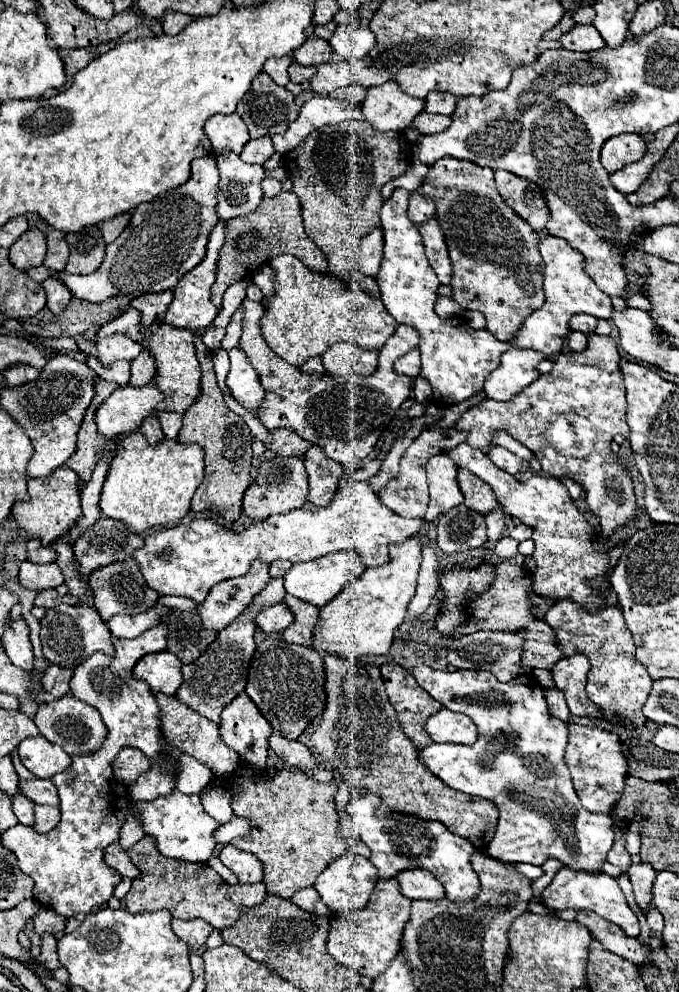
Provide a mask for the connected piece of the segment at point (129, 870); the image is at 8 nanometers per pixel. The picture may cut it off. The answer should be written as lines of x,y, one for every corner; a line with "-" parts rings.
112,842
106,850
104,850
104,860
108,866
116,868
122,876
134,880
138,876
138,868
132,864
128,852
118,844
118,842

